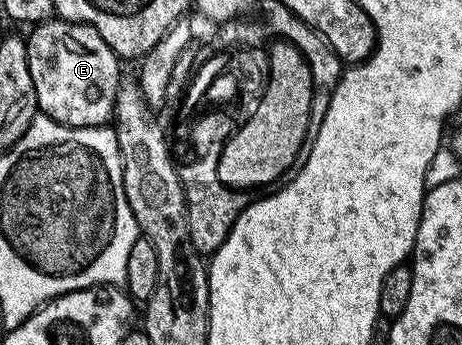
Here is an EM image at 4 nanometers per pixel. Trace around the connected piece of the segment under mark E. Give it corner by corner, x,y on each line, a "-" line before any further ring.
52,19
50,21
40,21
38,25
30,30
31,34
26,34
27,54
29,55
29,75
33,75
33,87
37,91
37,103
39,104
39,113
42,116
53,119
62,125
69,127
97,127
98,125
107,125
115,115
115,100
119,97
121,82
119,82
119,64
120,58
101,39
99,32
92,25
82,25
80,21
64,21
62,19

